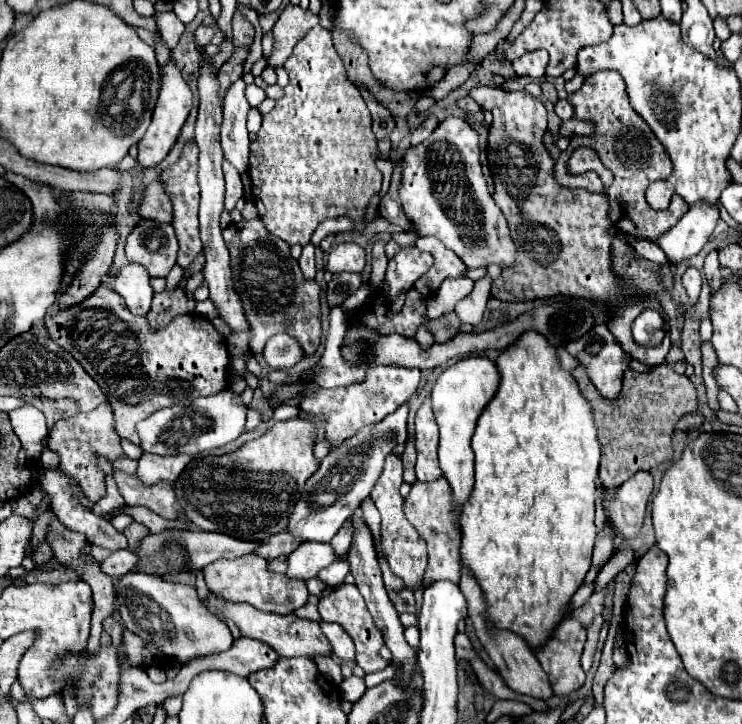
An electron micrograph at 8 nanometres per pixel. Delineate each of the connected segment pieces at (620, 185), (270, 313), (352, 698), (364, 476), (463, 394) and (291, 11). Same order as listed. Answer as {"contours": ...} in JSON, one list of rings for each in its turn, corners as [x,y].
{"contours":[[[[600,70],[592,76],[588,76],[584,86],[568,96],[568,102],[574,106],[576,118],[580,118],[580,120],[592,118],[596,122],[596,134],[572,138],[570,146],[556,160],[556,168],[554,168],[556,180],[568,188],[586,188],[586,190],[596,190],[596,192],[604,190],[602,180],[596,172],[588,170],[582,174],[570,174],[570,170],[568,170],[568,160],[576,148],[588,146],[588,148],[596,150],[602,164],[608,170],[612,170],[612,174],[614,174],[614,182],[608,188],[608,196],[612,200],[610,218],[612,218],[614,226],[624,230],[626,234],[654,242],[654,236],[660,236],[660,232],[670,230],[682,218],[682,214],[688,210],[688,204],[678,194],[672,196],[670,206],[666,210],[654,210],[646,202],[646,188],[652,182],[670,178],[672,160],[670,160],[668,152],[662,148],[662,144],[658,142],[658,138],[650,132],[648,124],[630,106],[626,82],[622,82],[622,76],[618,72]]],[[[242,220],[224,230],[224,240],[230,250],[234,290],[242,298],[246,320],[250,324],[250,350],[260,354],[266,338],[286,332],[298,340],[306,356],[312,356],[320,346],[320,286],[302,276],[298,260],[292,258],[290,246],[278,236],[270,234],[266,226],[256,220]]],[[[350,676],[350,678],[346,678],[346,680],[340,684],[340,694],[342,694],[342,698],[348,700],[348,702],[356,702],[356,700],[360,700],[364,692],[366,692],[364,678]]],[[[402,404],[394,414],[386,416],[382,424],[374,424],[370,432],[358,432],[352,436],[342,448],[330,452],[322,462],[318,472],[314,472],[296,502],[296,508],[288,520],[288,530],[294,538],[308,542],[330,542],[332,536],[340,530],[340,526],[354,514],[364,498],[370,496],[380,472],[384,458],[390,454],[392,446],[406,442],[406,418],[408,406]]],[[[464,358],[440,374],[440,378],[436,380],[432,394],[430,394],[432,412],[434,412],[436,424],[440,428],[440,442],[438,442],[440,470],[452,488],[454,508],[450,510],[450,518],[458,528],[460,528],[458,522],[462,516],[462,508],[468,502],[472,488],[474,488],[474,454],[470,448],[470,438],[476,428],[476,420],[478,420],[480,412],[496,394],[498,382],[500,382],[498,368],[492,360]]],[[[288,4],[272,28],[274,48],[268,58],[268,66],[270,68],[284,66],[284,62],[292,54],[294,44],[302,40],[308,34],[308,30],[312,30],[318,24],[320,18],[316,14],[312,14],[310,10],[302,10],[300,6]]]]}

